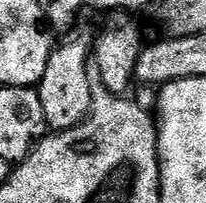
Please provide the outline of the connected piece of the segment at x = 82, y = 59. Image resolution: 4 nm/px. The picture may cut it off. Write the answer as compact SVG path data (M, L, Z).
M76 24L68 33L61 35L60 41L55 45L52 56L48 60L48 68L44 68L44 76L39 80L36 87L40 96L40 104L44 108L44 120L47 127L54 132L76 128L90 115L92 108L92 88L88 76L88 64L92 61L96 30L90 26L82 25Z

